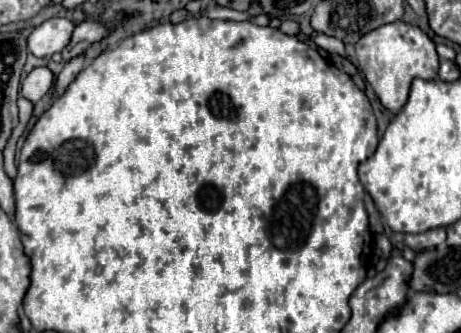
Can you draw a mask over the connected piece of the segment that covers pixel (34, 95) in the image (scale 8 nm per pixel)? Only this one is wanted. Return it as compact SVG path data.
M40 66L40 68L34 68L22 82L22 88L20 88L20 94L24 98L28 98L32 104L38 102L54 84L54 74L50 68L46 66Z

